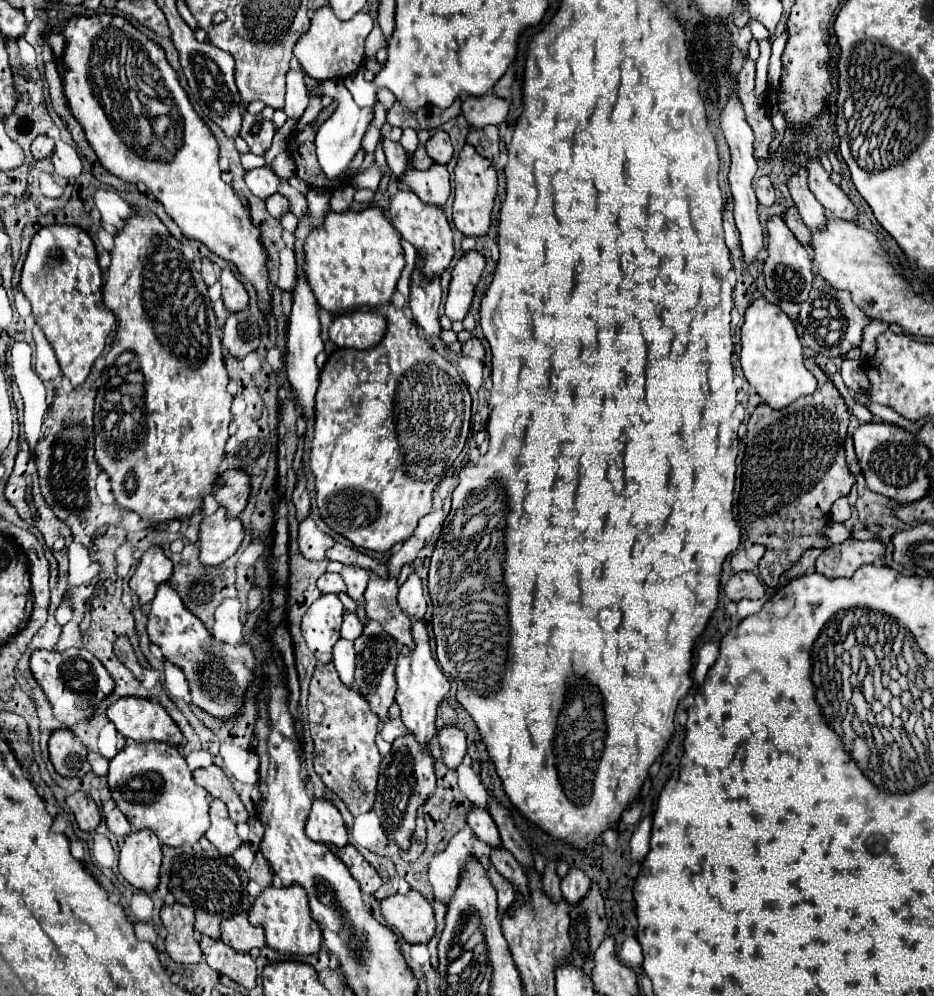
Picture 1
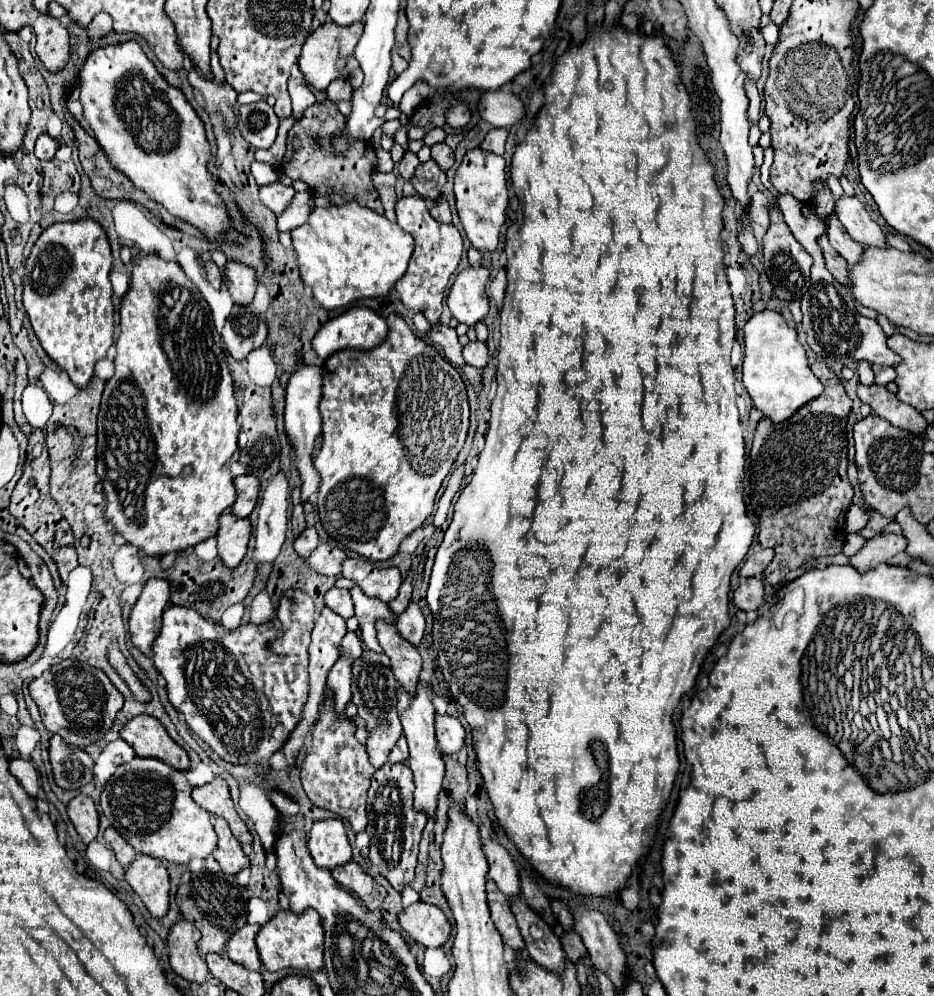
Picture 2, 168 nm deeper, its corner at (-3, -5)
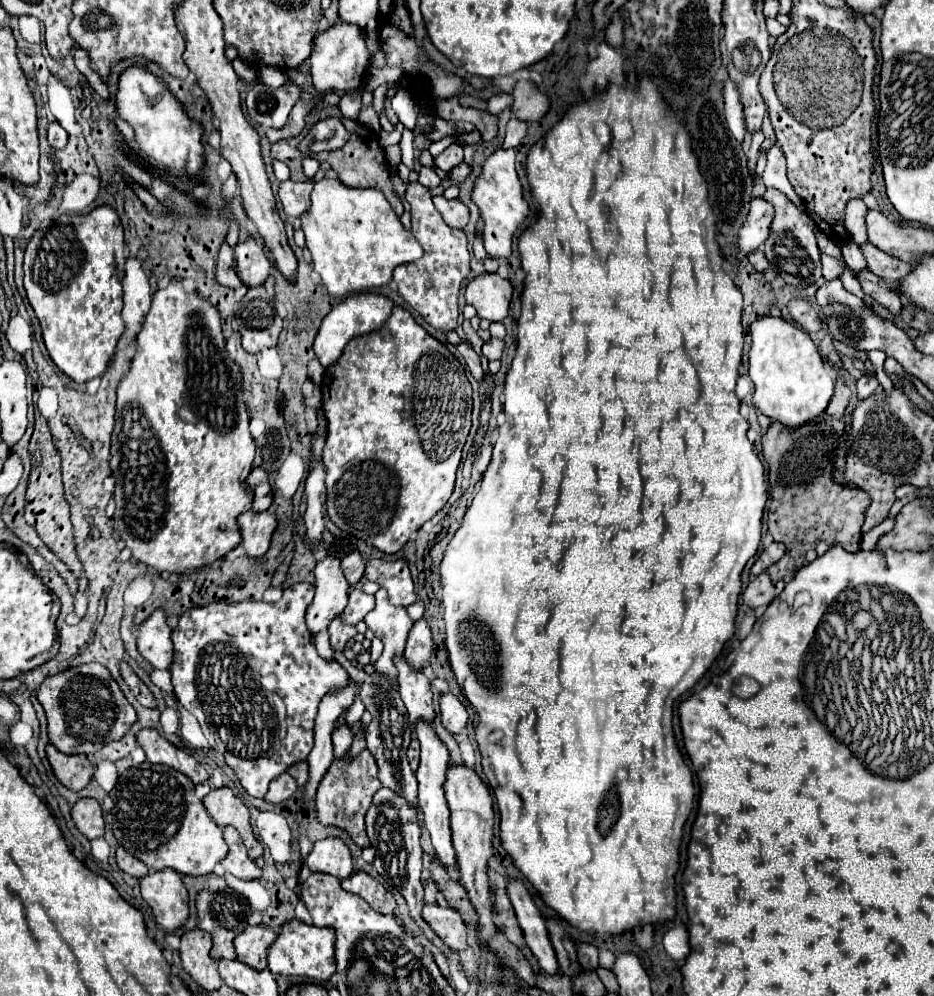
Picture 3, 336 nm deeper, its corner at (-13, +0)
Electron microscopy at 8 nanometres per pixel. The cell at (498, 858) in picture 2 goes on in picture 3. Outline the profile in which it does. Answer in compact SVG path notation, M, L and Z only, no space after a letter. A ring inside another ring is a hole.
M509 880L507 892L509 892L511 904L515 908L515 916L519 920L519 926L523 930L525 942L527 942L529 950L533 952L533 956L537 958L541 972L545 972L549 976L559 974L559 964L557 964L555 950L551 946L549 934L545 928L545 920L539 916L525 884L521 880Z

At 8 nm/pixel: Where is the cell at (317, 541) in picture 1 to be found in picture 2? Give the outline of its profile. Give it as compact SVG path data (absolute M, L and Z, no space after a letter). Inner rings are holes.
M319 543L315 551L311 551L309 557L305 557L305 563L313 567L313 571L323 573L323 575L341 575L341 563L345 559L345 551L339 547L327 547L325 543Z

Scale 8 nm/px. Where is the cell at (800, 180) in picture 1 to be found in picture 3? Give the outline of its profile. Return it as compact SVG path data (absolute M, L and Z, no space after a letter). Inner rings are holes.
M865 244L861 248L865 260L867 260L867 268L877 274L879 278L883 278L887 284L891 286L897 286L899 284L899 278L905 278L909 272L911 272L911 266L881 252L879 248L875 248L873 244Z

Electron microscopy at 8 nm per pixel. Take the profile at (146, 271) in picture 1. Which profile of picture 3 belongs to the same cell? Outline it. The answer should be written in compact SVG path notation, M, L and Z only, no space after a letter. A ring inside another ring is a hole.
M171 280L171 284L167 288L159 288L153 294L151 310L145 316L143 328L137 336L137 354L131 360L131 370L117 388L117 414L115 414L115 430L111 436L111 470L113 470L113 476L117 478L115 492L113 492L115 504L117 504L117 510L113 514L113 530L125 542L125 546L131 550L133 558L137 562L147 564L157 574L183 574L187 570L199 570L199 568L209 566L215 560L221 560L227 552L231 552L235 546L241 544L237 516L243 514L245 510L249 510L251 502L253 502L253 490L245 482L245 478L249 476L249 472L253 468L253 458L255 458L255 442L249 434L249 414L245 410L245 402L243 402L243 394L241 394L241 374L239 374L239 370L235 370L235 364L227 356L225 340L221 334L219 312L209 302L199 298L199 294L193 294L187 298L181 280ZM183 406L187 406L195 414L195 418L197 418L195 424L183 422L179 418L179 410ZM141 416L147 418L149 432L127 432L133 426L133 422Z

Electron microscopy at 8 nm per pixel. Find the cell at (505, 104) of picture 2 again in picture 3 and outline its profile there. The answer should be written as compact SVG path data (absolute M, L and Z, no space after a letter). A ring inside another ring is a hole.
M519 80L513 90L513 116L523 122L541 120L549 110L549 98L539 92L539 88L531 80Z

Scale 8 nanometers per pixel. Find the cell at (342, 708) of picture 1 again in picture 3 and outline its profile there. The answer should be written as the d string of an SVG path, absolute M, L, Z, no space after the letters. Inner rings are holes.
M369 750L361 752L353 762L333 760L331 768L327 770L325 778L321 780L321 784L317 788L317 796L315 796L317 820L323 826L329 826L333 820L335 826L345 830L359 848L367 848L369 840L367 840L367 832L365 832L365 814L379 788L381 788L381 784L377 778L377 764Z

